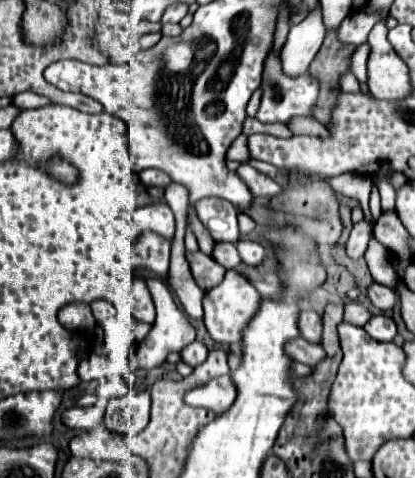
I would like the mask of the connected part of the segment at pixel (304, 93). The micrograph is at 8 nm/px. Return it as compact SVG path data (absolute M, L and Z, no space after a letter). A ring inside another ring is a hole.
M271 51L267 61L265 61L265 71L263 71L263 99L261 99L261 107L257 111L257 119L263 119L265 123L275 123L275 121L281 121L281 123L287 123L293 115L311 115L311 109L317 101L317 91L319 91L319 85L317 81L305 73L297 79L291 79L287 75L283 75L281 71L281 59Z

